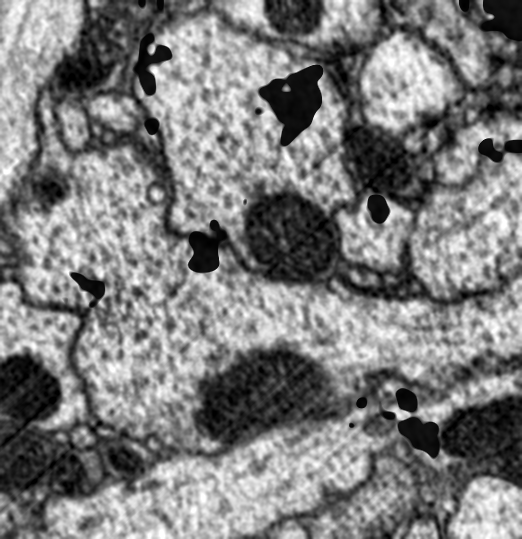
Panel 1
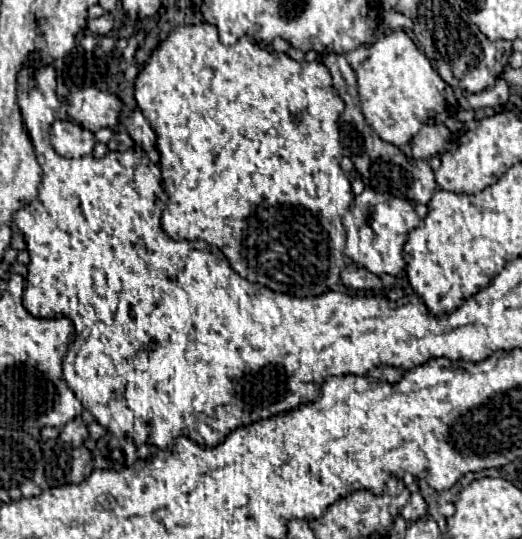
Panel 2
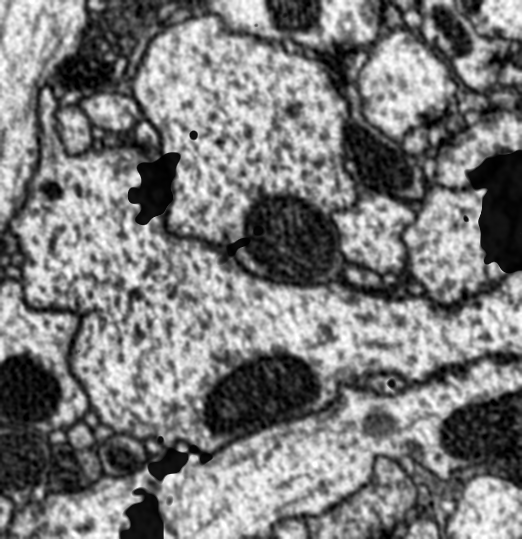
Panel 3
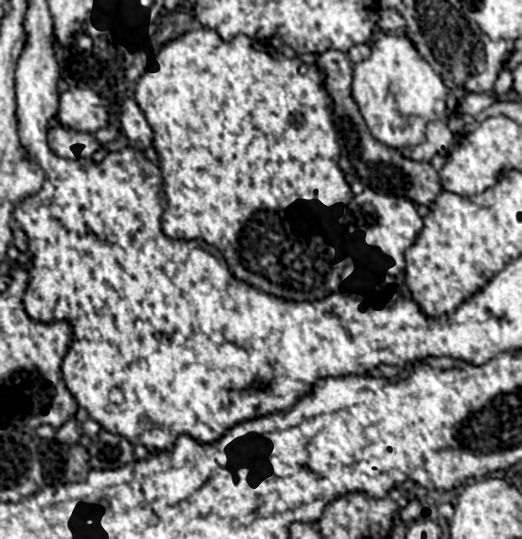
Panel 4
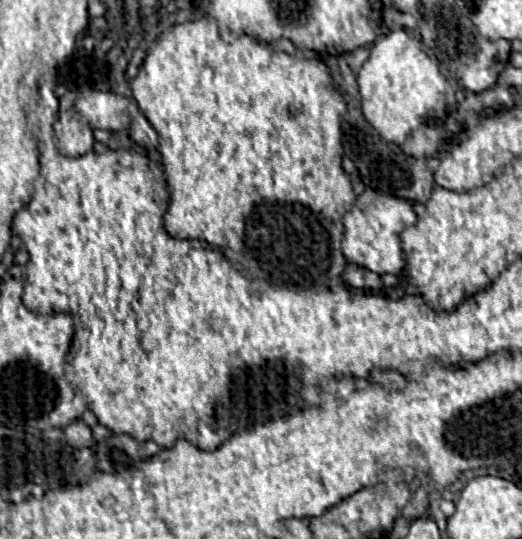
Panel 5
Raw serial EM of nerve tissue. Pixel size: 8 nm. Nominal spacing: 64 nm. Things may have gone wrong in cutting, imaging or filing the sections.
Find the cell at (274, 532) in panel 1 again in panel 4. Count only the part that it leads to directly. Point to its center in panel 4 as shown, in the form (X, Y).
(304, 538)

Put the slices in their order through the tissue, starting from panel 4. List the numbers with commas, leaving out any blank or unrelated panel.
4, 2, 5, 3, 1

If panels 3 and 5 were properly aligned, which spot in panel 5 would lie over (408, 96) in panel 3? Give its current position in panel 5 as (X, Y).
(408, 96)

